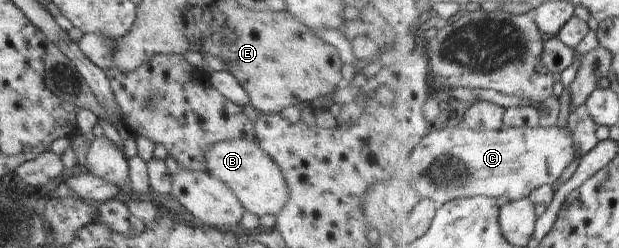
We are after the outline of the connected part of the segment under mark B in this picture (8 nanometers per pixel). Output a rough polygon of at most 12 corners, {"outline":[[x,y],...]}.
{"outline":[[254,141],[207,150],[208,173],[246,211],[276,216],[289,197],[283,170]]}

